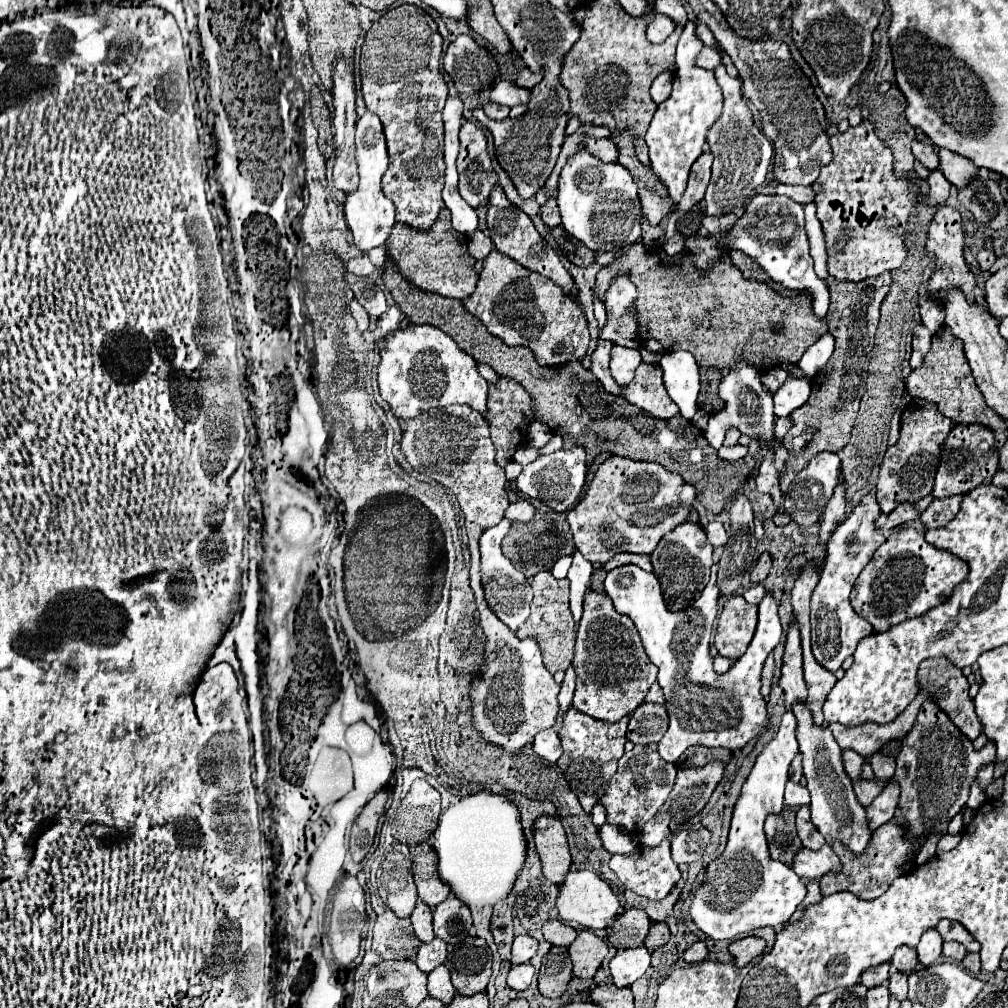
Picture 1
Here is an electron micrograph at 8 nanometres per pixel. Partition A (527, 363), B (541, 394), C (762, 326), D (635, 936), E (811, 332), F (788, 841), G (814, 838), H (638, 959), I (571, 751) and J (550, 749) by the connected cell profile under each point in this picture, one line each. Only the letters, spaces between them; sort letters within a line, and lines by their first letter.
A B
C E
D
F
G
H
I
J

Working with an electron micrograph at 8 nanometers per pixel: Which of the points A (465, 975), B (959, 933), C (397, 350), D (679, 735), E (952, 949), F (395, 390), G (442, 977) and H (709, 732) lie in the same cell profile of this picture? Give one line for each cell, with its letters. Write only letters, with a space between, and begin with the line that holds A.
A
B
C F
D H
E
G

